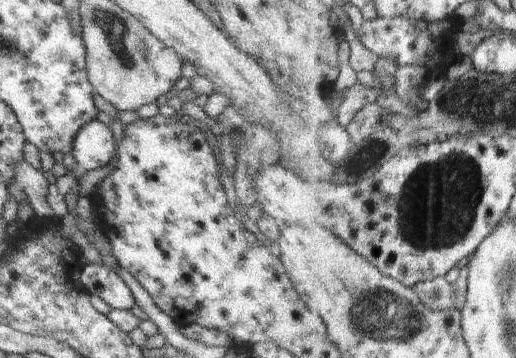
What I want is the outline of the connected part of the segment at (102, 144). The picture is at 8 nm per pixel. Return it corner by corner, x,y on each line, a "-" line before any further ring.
99,119
84,124
75,135
71,154
86,173
106,166
116,155
116,143
108,125

